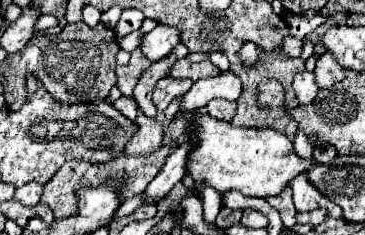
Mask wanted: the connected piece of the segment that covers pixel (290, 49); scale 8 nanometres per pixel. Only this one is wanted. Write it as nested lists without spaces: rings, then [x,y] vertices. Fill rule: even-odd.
[[[288,34],[288,36],[282,40],[280,52],[284,52],[286,56],[298,58],[298,56],[300,56],[300,50],[302,50],[302,40],[298,40],[296,36],[290,36],[290,34]]]

